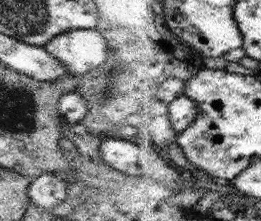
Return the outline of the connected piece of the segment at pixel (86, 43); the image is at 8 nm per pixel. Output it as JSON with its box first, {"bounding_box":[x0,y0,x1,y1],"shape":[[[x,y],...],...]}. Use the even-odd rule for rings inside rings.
{"bounding_box":[45,28,108,77],"shape":[[[95,28],[66,31],[52,37],[45,48],[75,77],[99,67],[108,57],[107,40]]]}

